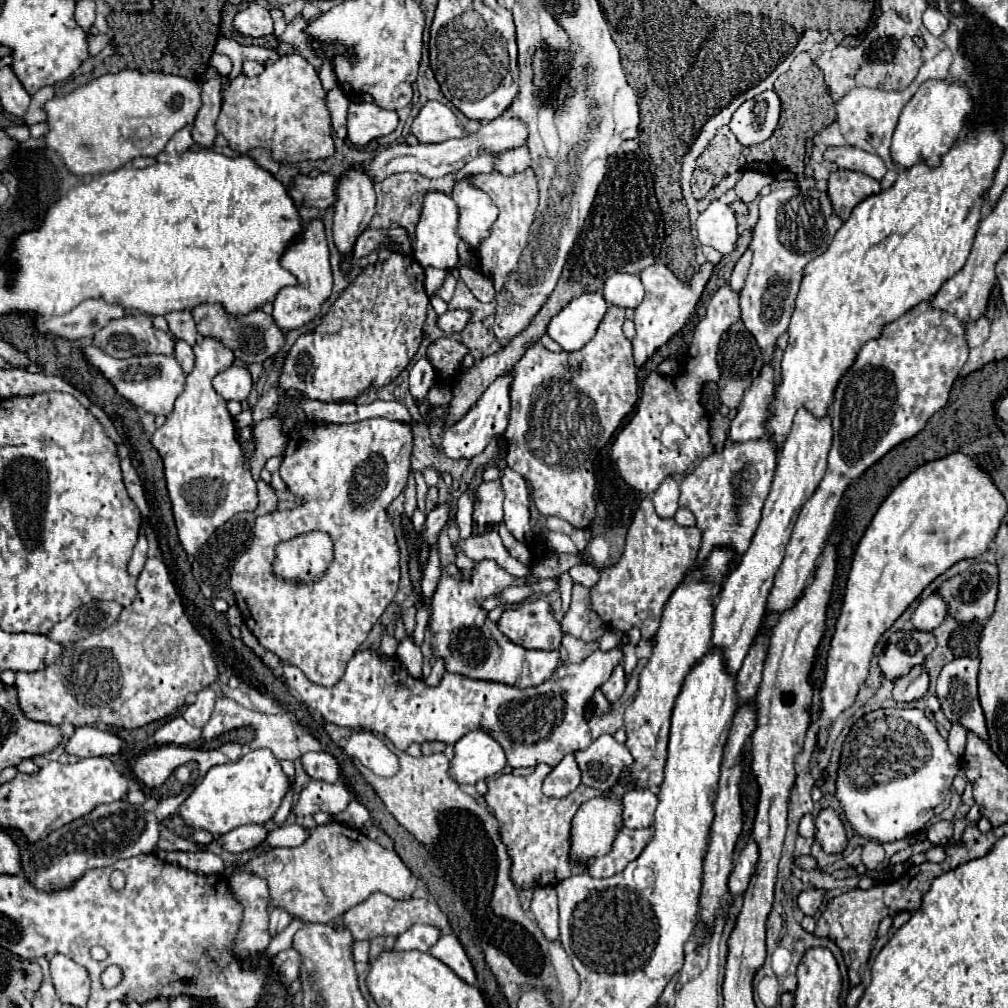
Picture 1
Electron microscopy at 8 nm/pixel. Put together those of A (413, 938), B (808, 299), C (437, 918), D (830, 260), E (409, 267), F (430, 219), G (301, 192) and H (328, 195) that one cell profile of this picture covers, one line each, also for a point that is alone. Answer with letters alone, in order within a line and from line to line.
A
B D
C
E
F
G H

